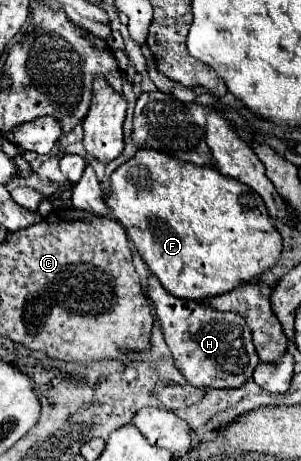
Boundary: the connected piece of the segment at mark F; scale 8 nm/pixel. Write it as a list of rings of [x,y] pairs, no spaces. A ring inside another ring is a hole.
[[[138,150],[136,156],[132,160],[128,160],[126,164],[122,164],[112,176],[110,176],[110,190],[112,194],[108,194],[106,204],[110,208],[110,216],[116,218],[128,232],[128,236],[132,238],[134,246],[138,248],[140,256],[144,258],[146,266],[150,268],[150,272],[164,284],[164,288],[178,296],[178,298],[186,298],[186,300],[204,300],[204,298],[214,298],[226,292],[232,292],[234,288],[238,288],[240,284],[254,284],[266,270],[270,270],[282,252],[282,236],[280,232],[274,228],[270,214],[266,210],[266,204],[262,202],[262,198],[248,186],[244,186],[242,182],[234,180],[234,178],[226,178],[222,176],[214,166],[196,166],[192,162],[182,162],[178,158],[172,158],[160,150]]]

